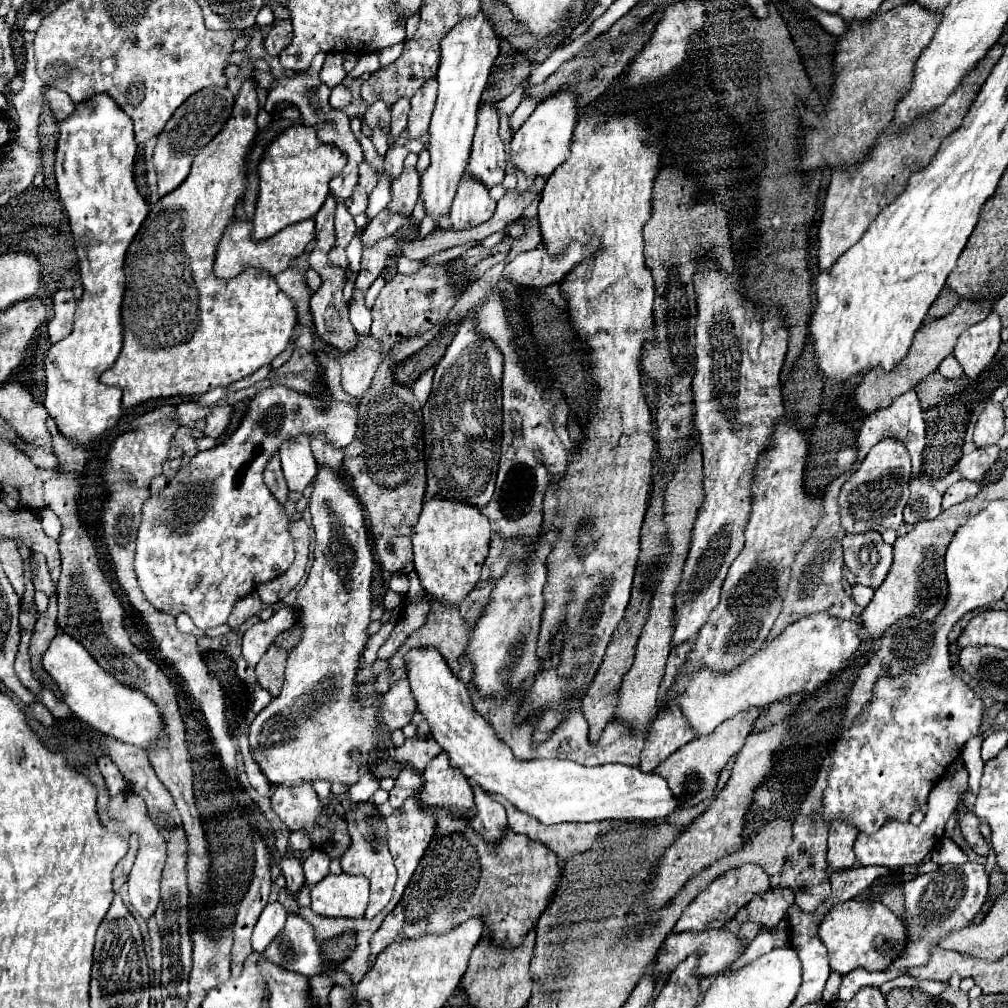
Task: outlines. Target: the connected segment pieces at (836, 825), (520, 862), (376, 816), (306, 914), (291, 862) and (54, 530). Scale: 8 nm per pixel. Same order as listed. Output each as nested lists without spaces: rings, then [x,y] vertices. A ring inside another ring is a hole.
[[[833,820],[829,826],[829,850],[827,850],[827,862],[835,870],[845,870],[855,864],[853,854],[853,842],[857,838],[859,830],[847,822],[847,820]]]
[[[433,808],[433,812],[437,814],[435,836],[397,908],[385,916],[381,928],[371,938],[371,958],[395,940],[417,938],[417,934],[427,932],[447,932],[471,916],[483,916],[495,942],[519,946],[557,886],[561,874],[557,856],[541,842],[519,836],[509,828],[497,844],[489,844],[471,828],[469,820],[451,816],[445,808]]]
[[[357,802],[357,804],[353,804],[349,810],[345,810],[343,818],[347,822],[351,844],[345,850],[345,854],[339,858],[339,862],[343,866],[343,872],[347,872],[347,874],[363,874],[363,876],[369,878],[369,882],[371,882],[371,900],[369,900],[367,912],[365,912],[365,918],[373,918],[391,900],[395,878],[397,878],[393,858],[391,858],[389,848],[387,848],[385,818],[381,816],[379,808],[373,802]]]
[[[299,908],[299,914],[315,928],[315,938],[319,938],[319,942],[339,936],[345,930],[355,930],[351,918],[329,918],[329,916],[315,914],[311,908]]]
[[[287,852],[287,854],[283,854],[279,866],[281,866],[281,872],[283,872],[285,880],[287,880],[287,890],[295,896],[295,892],[305,884],[301,860],[297,856],[293,856],[293,854]]]
[[[45,508],[45,512],[41,514],[41,524],[43,524],[43,530],[51,536],[51,538],[59,538],[59,534],[61,534],[61,524],[59,524],[59,518],[49,510],[49,508]]]

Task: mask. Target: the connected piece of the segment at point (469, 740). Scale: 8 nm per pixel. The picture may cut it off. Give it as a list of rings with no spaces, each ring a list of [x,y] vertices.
[[[417,648],[407,656],[407,676],[411,692],[417,700],[417,710],[423,712],[425,722],[431,728],[433,738],[449,754],[451,764],[463,770],[463,774],[477,782],[483,790],[505,796],[521,812],[537,818],[543,824],[561,824],[561,822],[601,822],[601,820],[661,820],[679,810],[677,798],[671,794],[667,780],[657,774],[645,774],[637,766],[625,764],[603,764],[603,766],[581,766],[573,760],[517,760],[511,748],[495,734],[495,728],[473,708],[471,692],[455,678],[445,664],[443,656],[433,648]]]

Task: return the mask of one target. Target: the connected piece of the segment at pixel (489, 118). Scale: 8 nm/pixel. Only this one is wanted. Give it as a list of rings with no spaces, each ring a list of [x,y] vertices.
[[[495,102],[481,104],[477,112],[477,128],[473,136],[473,148],[467,172],[473,178],[485,182],[485,186],[489,188],[503,182],[507,168],[505,146],[499,138],[498,126],[497,104]]]

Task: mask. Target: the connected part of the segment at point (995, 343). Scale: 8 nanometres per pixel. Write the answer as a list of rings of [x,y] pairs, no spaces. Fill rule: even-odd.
[[[991,312],[985,320],[967,328],[955,344],[953,356],[965,370],[967,378],[977,378],[993,360],[995,352],[999,350],[1001,338],[1001,322],[995,312]]]

